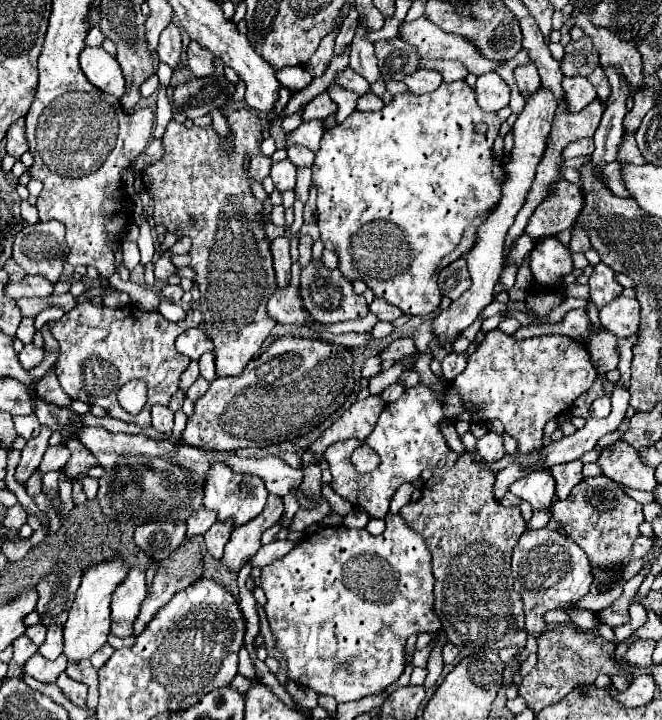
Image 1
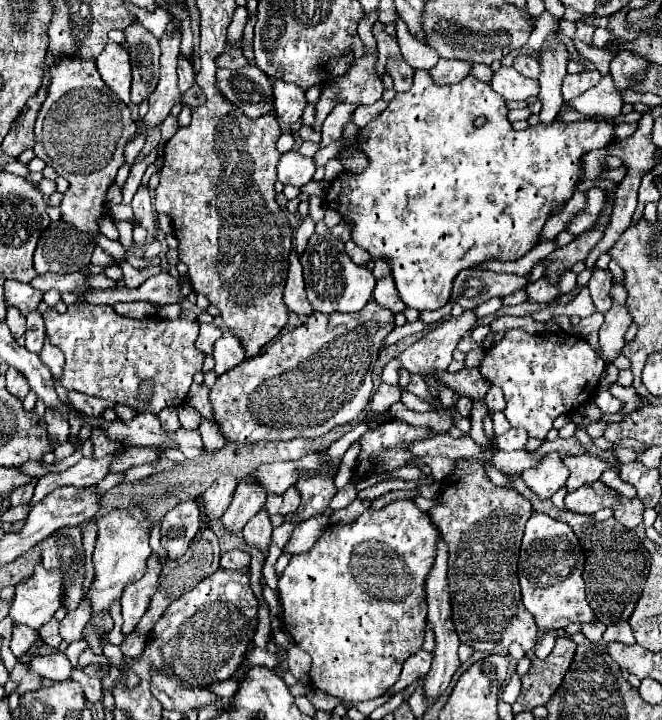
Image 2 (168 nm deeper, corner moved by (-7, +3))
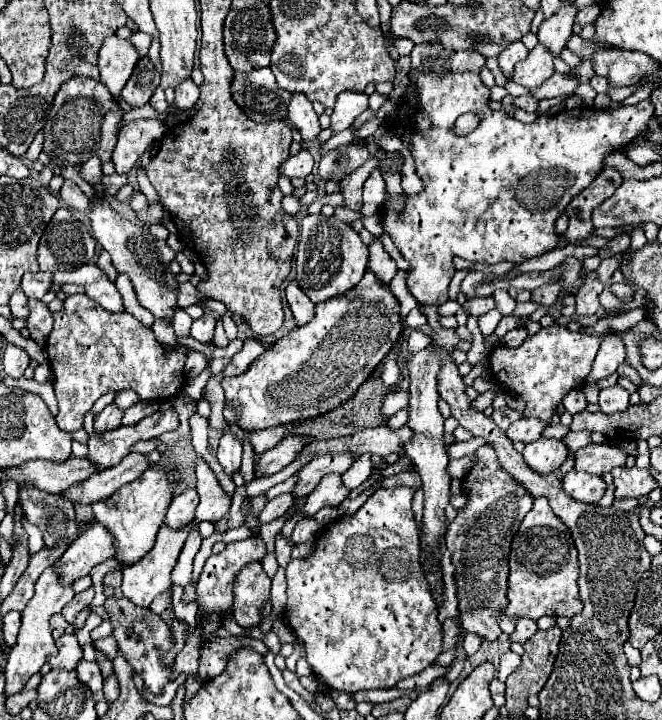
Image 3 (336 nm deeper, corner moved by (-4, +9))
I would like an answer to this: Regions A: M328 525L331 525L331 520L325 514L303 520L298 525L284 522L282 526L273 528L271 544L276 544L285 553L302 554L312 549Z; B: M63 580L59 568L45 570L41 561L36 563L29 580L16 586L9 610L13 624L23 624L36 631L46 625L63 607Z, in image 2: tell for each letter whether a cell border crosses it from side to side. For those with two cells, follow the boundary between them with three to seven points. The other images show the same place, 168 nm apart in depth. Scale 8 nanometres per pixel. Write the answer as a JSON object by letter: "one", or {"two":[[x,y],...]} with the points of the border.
{"A":{"two":[[295,525],[289,538],[283,550]]},"B":"one"}

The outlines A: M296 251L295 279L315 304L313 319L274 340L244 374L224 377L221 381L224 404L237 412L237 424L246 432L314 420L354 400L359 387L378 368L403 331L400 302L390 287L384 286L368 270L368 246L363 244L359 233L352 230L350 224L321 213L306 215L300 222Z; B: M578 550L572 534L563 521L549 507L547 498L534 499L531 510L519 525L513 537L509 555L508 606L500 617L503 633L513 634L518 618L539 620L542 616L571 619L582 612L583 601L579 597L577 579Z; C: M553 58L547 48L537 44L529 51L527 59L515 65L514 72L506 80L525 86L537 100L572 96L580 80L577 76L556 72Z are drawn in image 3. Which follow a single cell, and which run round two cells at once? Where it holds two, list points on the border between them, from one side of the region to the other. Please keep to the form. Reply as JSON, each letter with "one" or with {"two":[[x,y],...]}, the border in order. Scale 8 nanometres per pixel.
{"A":{"two":[[368,270],[349,291],[315,305]]},"B":"one","C":{"two":[[555,72],[542,83],[529,92]]}}

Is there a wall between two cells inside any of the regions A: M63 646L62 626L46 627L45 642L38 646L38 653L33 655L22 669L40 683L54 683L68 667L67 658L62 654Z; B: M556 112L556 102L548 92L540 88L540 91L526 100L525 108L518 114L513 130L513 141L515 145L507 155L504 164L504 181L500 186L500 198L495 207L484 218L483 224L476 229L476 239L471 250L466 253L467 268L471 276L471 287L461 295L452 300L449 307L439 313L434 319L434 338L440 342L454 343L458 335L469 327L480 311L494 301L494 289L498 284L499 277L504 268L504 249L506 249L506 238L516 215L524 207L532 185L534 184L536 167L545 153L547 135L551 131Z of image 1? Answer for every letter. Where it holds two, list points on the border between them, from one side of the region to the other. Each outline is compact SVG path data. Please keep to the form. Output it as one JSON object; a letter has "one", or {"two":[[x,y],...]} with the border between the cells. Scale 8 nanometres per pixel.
{"A":{"two":[[38,654],[51,660],[61,654]]},"B":"one"}

